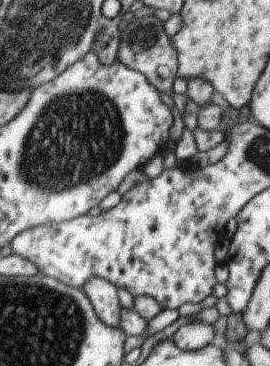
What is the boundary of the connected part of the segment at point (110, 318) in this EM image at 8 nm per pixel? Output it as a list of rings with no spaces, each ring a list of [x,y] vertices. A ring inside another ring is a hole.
[[[93,276],[85,282],[82,290],[88,295],[98,318],[101,318],[103,323],[120,327],[122,306],[117,286],[105,278]]]

